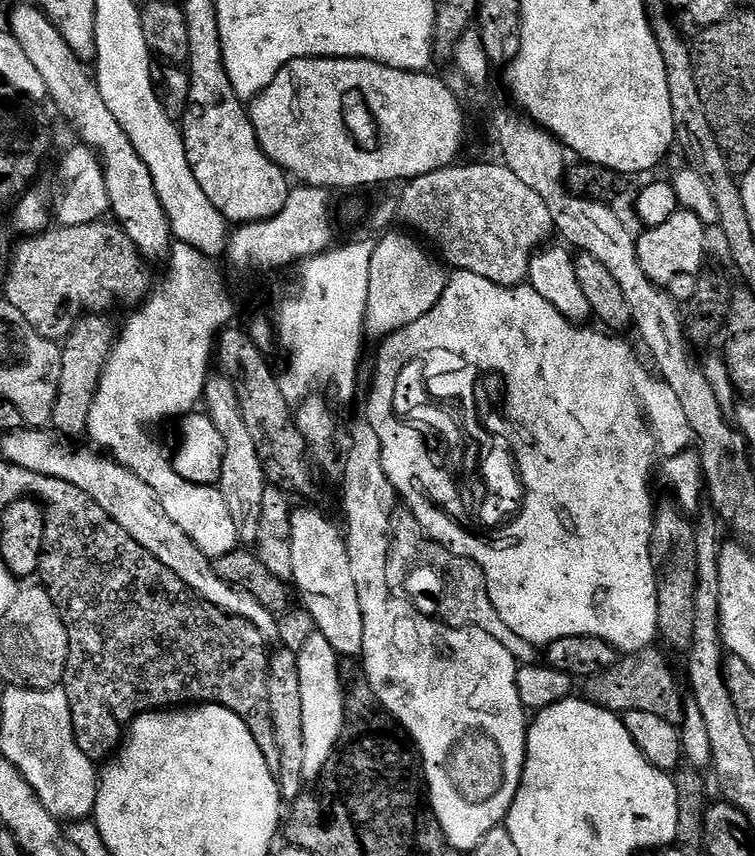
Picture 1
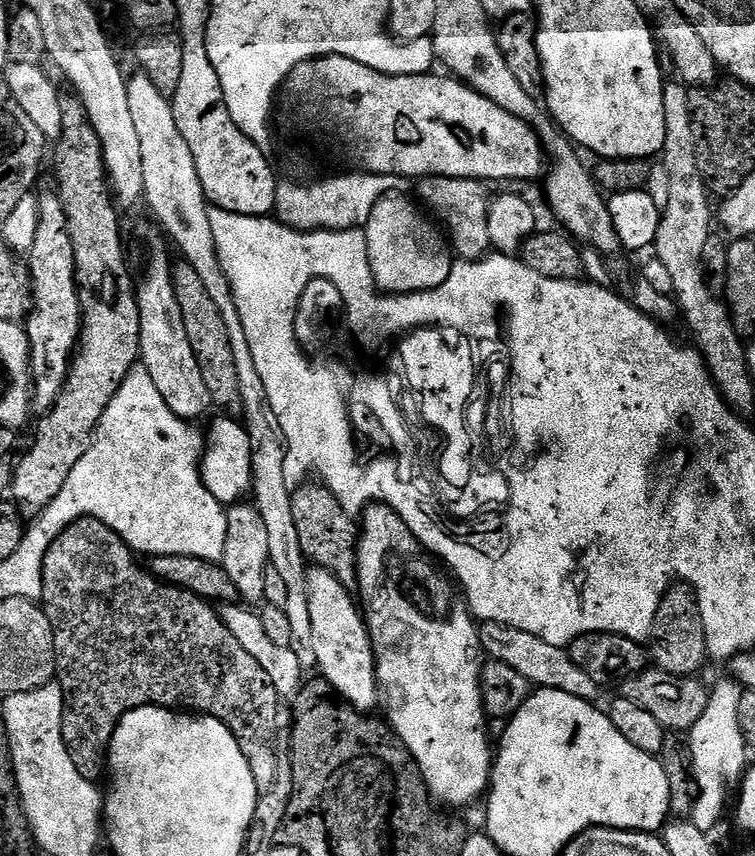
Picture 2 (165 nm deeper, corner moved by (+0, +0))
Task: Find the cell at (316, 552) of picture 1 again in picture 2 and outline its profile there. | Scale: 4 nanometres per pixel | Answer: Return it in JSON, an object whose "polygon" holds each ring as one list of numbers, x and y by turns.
{"polygon":[[312,566,308,569,308,601,319,675,334,686,347,704,353,704,359,712,371,713,380,700,380,690,376,687,376,656,372,652,367,623,353,593,325,568]]}

